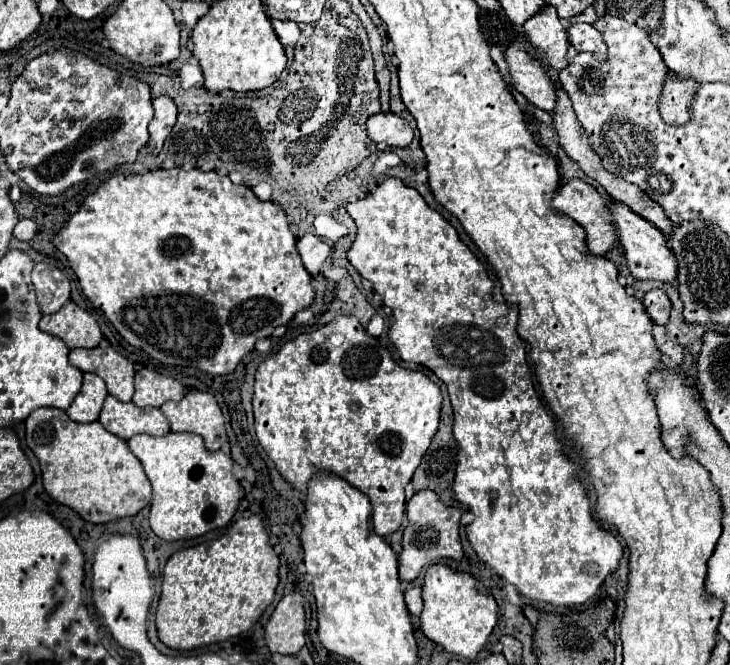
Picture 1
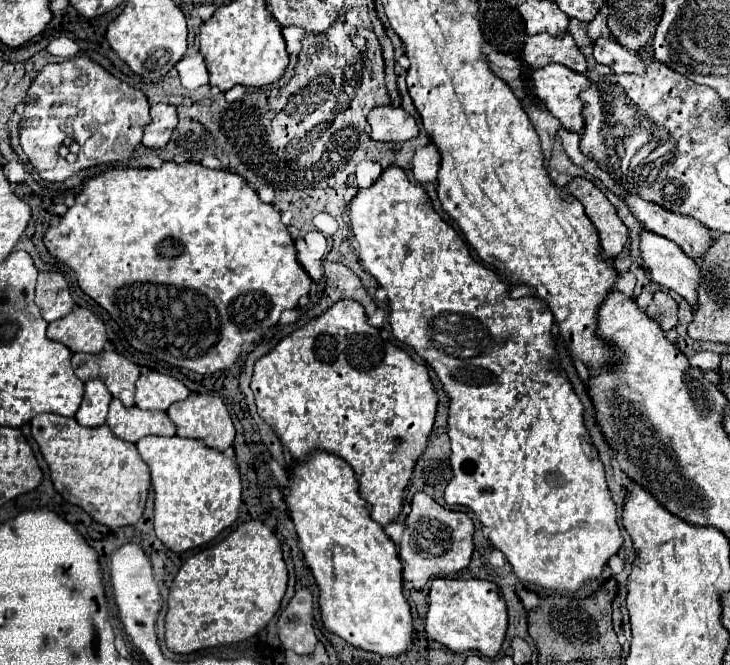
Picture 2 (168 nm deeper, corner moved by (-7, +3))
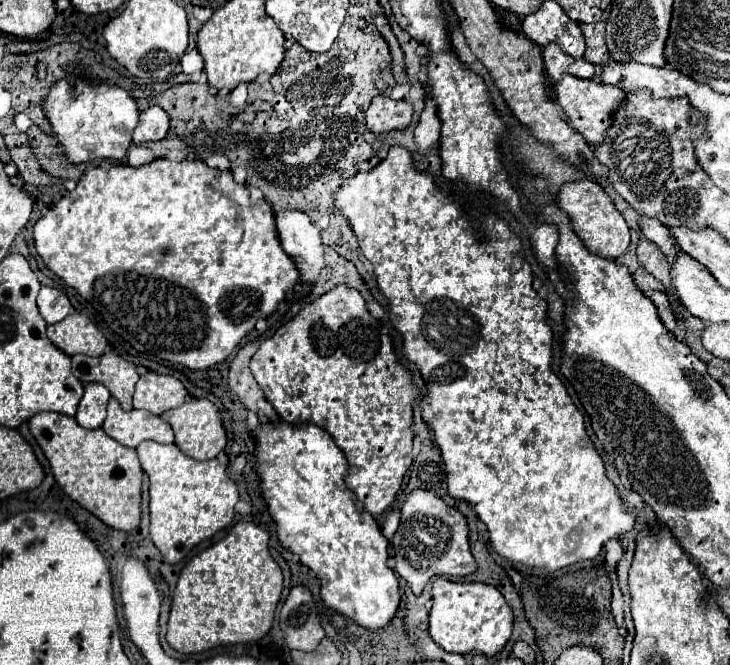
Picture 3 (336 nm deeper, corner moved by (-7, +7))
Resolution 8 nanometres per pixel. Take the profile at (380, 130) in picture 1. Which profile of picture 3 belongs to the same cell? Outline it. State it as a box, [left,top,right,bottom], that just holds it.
[365,96,413,134]

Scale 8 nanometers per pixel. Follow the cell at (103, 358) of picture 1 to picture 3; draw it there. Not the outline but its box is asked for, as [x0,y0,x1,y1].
[71,352,137,410]

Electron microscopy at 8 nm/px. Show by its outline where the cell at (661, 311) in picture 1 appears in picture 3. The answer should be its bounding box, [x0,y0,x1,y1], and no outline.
[651,292,677,332]

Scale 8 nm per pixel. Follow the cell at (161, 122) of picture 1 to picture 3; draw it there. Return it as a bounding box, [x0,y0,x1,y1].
[133,106,171,146]

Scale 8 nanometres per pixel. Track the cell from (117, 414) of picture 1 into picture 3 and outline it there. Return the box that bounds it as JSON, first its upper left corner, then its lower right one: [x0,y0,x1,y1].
[103,398,173,446]

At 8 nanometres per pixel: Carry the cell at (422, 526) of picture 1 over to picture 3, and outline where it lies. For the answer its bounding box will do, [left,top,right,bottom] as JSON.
[391,490,475,594]

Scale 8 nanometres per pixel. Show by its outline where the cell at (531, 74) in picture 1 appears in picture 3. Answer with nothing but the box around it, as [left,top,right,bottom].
[555,74,623,146]

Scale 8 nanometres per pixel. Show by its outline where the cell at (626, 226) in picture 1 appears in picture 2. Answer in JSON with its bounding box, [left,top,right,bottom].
[641,230,701,306]

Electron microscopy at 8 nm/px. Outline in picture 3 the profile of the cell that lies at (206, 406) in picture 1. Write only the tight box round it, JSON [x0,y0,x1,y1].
[161,396,227,460]

